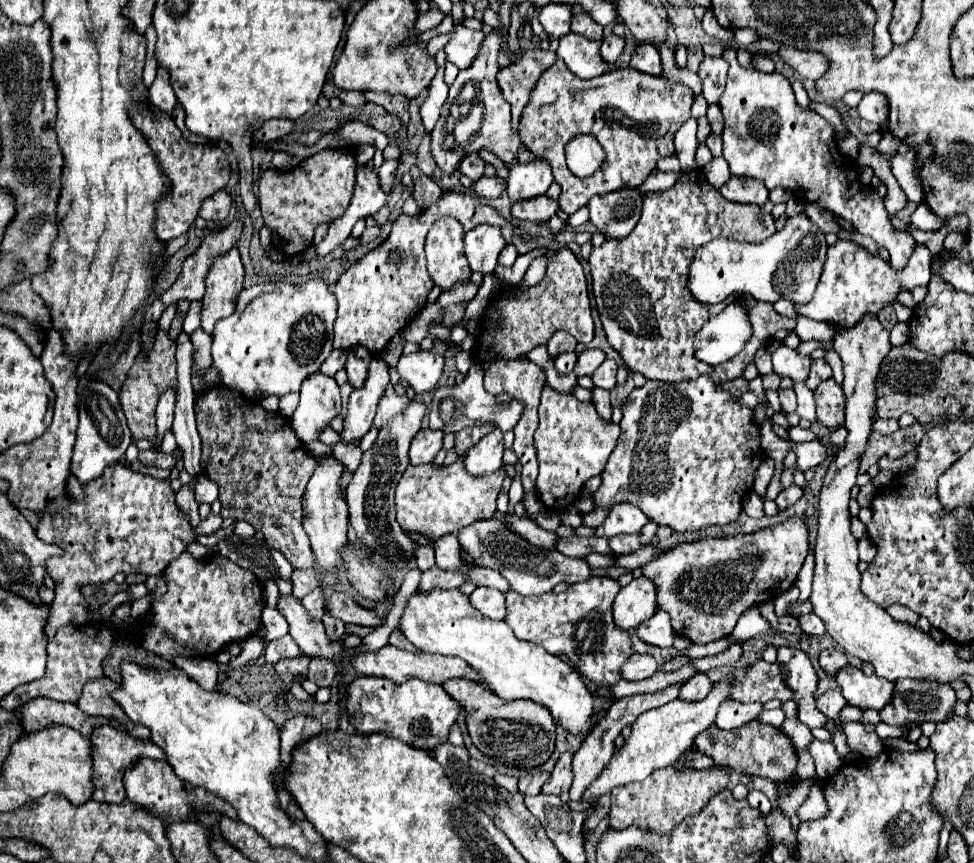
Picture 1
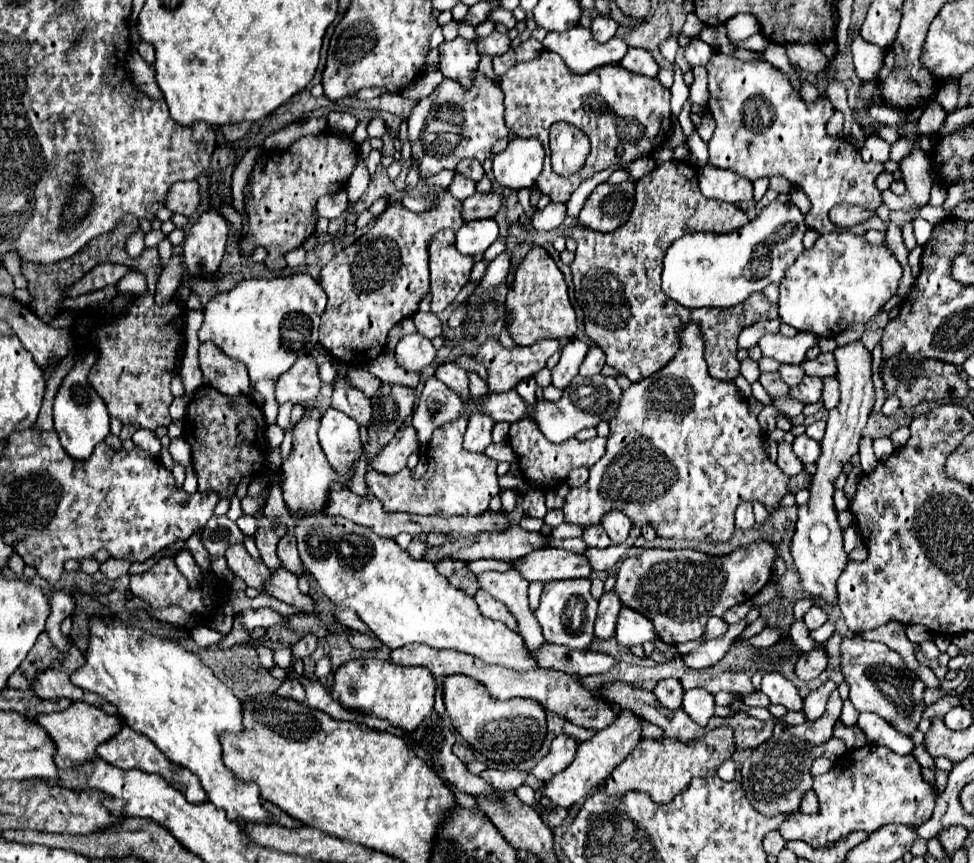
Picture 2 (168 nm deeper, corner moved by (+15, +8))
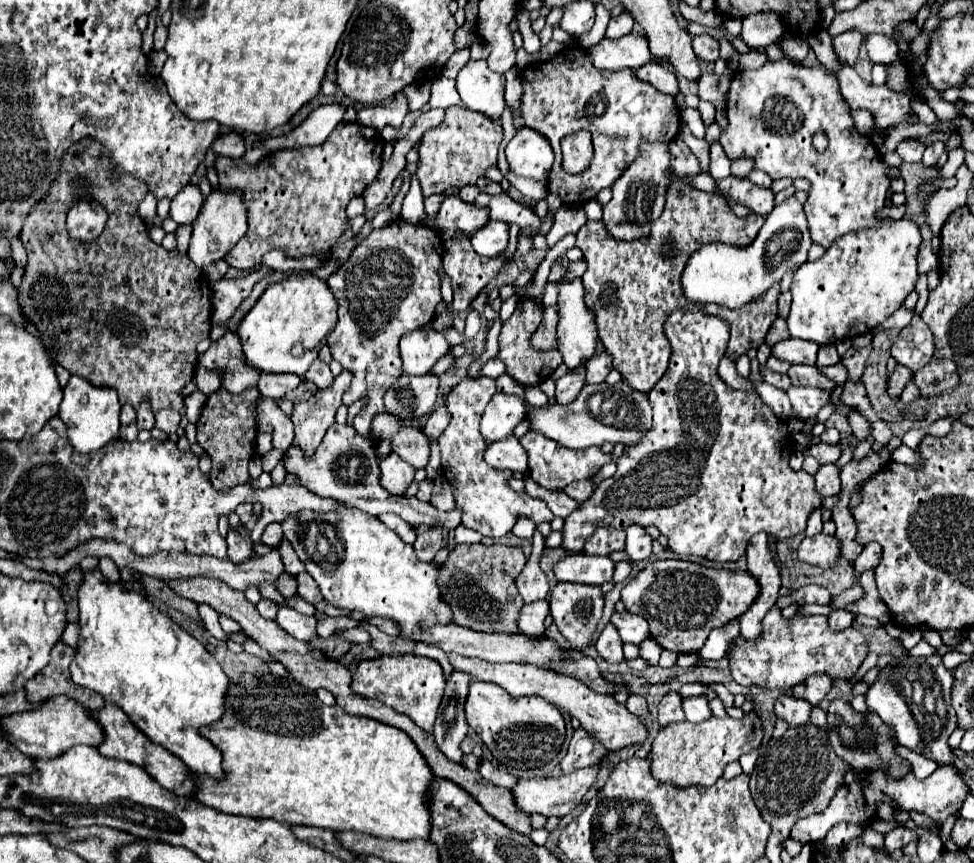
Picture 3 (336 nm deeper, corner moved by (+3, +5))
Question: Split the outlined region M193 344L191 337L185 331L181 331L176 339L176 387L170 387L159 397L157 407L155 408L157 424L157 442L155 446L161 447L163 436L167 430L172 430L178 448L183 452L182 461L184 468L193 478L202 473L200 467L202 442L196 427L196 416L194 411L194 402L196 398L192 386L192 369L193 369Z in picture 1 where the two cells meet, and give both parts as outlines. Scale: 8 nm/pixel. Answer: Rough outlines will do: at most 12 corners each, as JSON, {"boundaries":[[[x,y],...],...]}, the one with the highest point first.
{"boundaries":[[[176,339],[176,395],[172,432],[193,478],[202,473],[192,386],[193,344]],[[166,389],[155,408],[157,442],[172,430],[176,390]]]}

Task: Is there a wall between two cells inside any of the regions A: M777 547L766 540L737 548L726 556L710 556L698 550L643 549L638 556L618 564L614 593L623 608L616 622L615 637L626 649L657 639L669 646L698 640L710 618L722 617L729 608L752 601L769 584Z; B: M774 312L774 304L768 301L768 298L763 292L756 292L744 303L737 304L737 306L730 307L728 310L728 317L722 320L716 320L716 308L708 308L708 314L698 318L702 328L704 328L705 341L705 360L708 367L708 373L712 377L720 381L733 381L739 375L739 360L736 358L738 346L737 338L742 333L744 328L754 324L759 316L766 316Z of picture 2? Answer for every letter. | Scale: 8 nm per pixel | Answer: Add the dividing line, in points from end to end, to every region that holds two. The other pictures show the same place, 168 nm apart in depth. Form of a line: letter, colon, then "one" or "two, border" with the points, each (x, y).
A: two, border (623, 607), (631, 607), (641, 613), (652, 624), (657, 638)
B: one

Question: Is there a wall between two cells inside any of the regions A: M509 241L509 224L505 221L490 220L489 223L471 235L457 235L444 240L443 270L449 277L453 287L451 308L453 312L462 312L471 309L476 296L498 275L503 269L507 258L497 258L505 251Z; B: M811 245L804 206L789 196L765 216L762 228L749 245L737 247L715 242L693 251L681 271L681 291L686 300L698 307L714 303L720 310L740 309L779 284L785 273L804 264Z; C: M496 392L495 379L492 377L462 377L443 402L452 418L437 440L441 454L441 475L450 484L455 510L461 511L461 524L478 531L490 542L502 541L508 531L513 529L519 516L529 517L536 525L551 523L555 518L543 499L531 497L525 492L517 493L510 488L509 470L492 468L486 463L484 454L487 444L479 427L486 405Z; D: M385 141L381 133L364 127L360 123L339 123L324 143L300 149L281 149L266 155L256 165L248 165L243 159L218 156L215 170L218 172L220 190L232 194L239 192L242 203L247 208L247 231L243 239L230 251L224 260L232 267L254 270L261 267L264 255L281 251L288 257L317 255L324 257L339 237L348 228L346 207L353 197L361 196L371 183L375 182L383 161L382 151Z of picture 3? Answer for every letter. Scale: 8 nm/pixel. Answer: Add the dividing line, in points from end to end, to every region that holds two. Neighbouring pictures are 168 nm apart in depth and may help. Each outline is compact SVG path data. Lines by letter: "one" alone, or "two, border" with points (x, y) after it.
A: two, border (470, 235), (470, 244), (477, 254), (496, 258)
B: one
C: one
D: one

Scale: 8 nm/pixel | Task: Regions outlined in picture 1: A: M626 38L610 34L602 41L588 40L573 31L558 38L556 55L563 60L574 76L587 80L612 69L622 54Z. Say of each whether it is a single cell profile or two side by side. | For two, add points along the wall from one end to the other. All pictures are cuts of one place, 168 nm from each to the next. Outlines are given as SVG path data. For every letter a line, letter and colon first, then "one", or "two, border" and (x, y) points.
A: two, border (602, 41), (599, 46), (600, 57), (611, 65)

